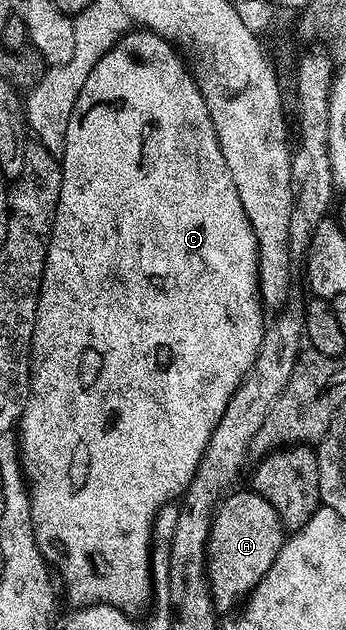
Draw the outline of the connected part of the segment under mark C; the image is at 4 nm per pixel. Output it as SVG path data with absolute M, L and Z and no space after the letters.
M135 28L123 35L116 42L115 47L101 56L89 72L89 80L81 88L77 96L77 104L67 121L67 135L61 143L61 165L63 167L63 179L61 180L61 192L59 203L55 213L55 223L51 229L51 239L47 249L47 259L43 269L43 283L39 289L39 303L37 304L37 316L35 317L35 331L31 341L31 386L25 392L23 399L23 412L19 415L17 423L17 445L21 455L21 465L29 479L29 493L31 495L31 526L35 530L35 542L43 557L51 560L59 558L59 566L63 569L63 582L67 585L67 594L81 604L106 604L111 603L128 611L135 610L138 606L146 604L153 598L153 567L151 565L151 551L153 549L153 531L155 528L155 514L172 500L178 499L186 491L187 486L193 480L197 472L199 462L203 458L205 448L213 436L213 428L217 428L217 420L225 412L233 392L241 384L241 380L251 370L253 360L257 360L257 352L261 348L265 337L265 322L263 326L263 313L265 307L259 297L259 244L255 239L255 230L241 202L241 196L237 194L235 180L231 175L229 164L225 164L225 156L219 147L219 137L215 135L215 125L211 119L211 108L203 98L201 86L191 79L185 63L179 59L179 54L174 50L172 43L162 34L156 34L146 28Z

